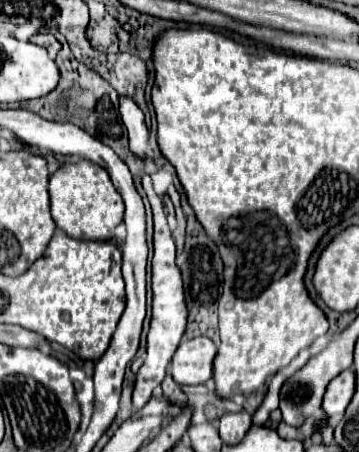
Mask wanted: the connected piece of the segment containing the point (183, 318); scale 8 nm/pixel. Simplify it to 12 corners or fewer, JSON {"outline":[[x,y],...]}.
{"outline":[[161,198],[153,208],[153,320],[133,406],[165,378],[187,322],[175,242]]}

